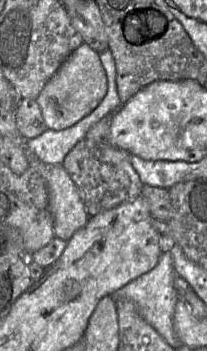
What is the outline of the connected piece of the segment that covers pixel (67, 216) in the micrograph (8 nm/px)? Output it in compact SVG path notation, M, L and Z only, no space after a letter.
M46 164L44 179L56 237L68 241L90 219L78 188L62 165Z

